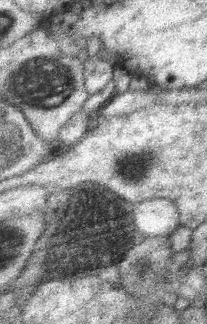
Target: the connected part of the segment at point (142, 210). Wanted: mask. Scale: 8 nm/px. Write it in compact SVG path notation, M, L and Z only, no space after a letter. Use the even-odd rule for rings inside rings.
M168 198L138 204L135 218L141 236L172 236L182 225L180 206Z

